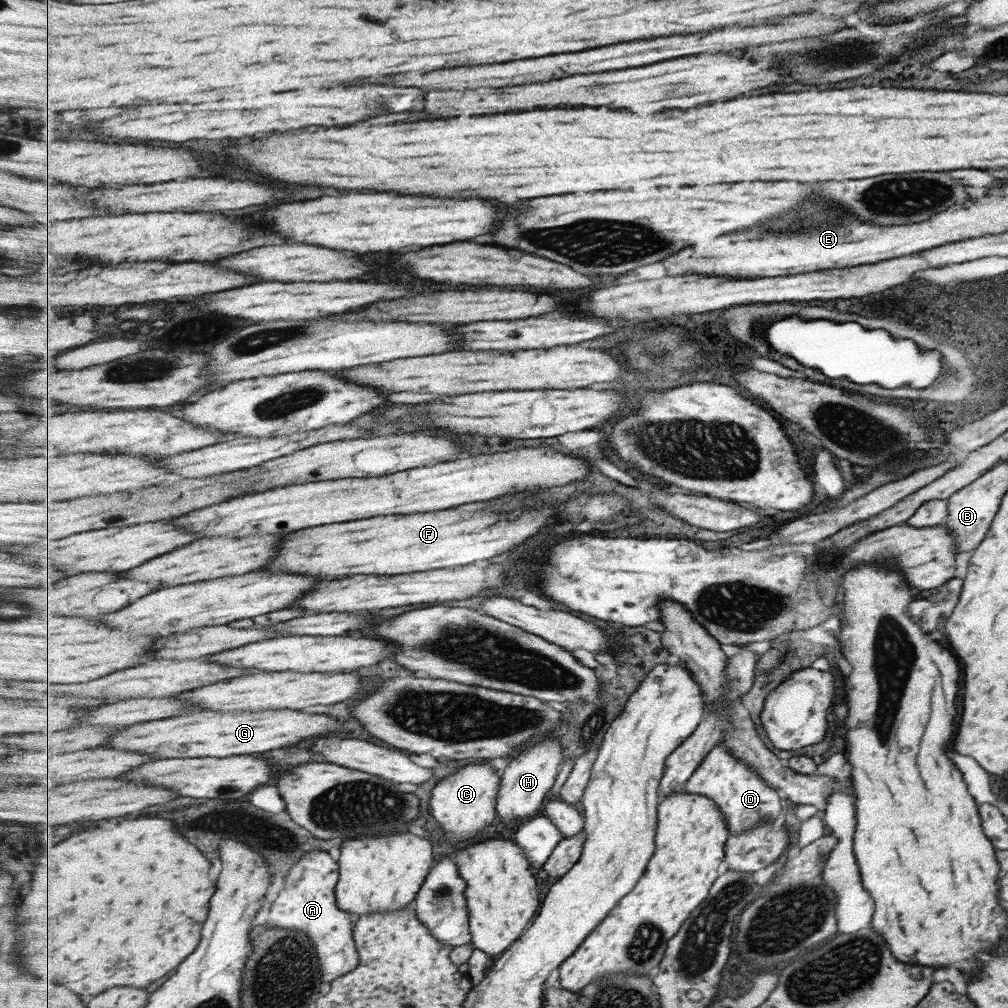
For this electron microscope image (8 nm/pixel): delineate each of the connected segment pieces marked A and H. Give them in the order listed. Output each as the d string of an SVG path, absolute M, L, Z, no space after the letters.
M327 852L305 854L289 872L287 880L270 909L271 926L305 932L317 946L321 956L323 982L332 984L337 978L350 972L360 964L360 954L354 938L356 917L341 910L337 904L336 886L340 880L340 864Z
M549 738L543 740L541 744L525 748L510 760L501 772L501 789L499 789L496 806L498 816L505 826L513 826L521 820L533 819L545 813L545 804L549 800L550 790L557 780L559 766L563 762L561 754L563 754L561 744Z

